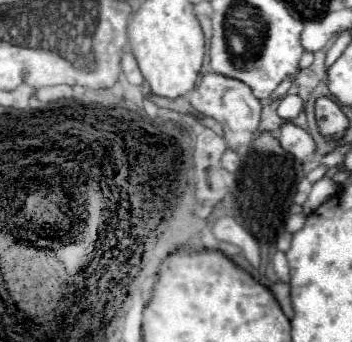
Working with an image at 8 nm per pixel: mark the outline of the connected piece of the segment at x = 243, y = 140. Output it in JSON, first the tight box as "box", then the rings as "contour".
{"box":[189,74,261,150],"contour":[[[205,74],[201,82],[189,92],[189,102],[193,108],[203,114],[215,118],[223,126],[223,136],[231,150],[237,150],[241,146],[251,144],[261,118],[261,102],[253,98],[249,86],[243,82],[237,82],[233,78],[221,78],[219,74]]]}

